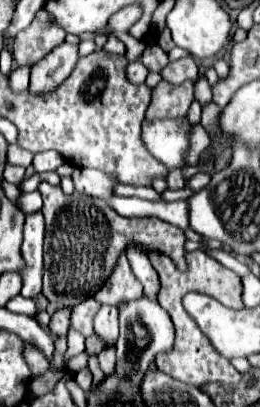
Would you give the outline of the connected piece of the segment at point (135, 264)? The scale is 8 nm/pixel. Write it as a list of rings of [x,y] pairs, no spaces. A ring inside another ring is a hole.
[[[131,244],[127,248],[127,258],[131,262],[131,268],[135,272],[135,276],[141,280],[143,284],[143,292],[147,296],[151,296],[151,300],[157,300],[157,290],[159,290],[159,282],[157,282],[157,276],[155,276],[155,270],[147,258],[147,252],[141,248],[141,246],[135,246]]]

